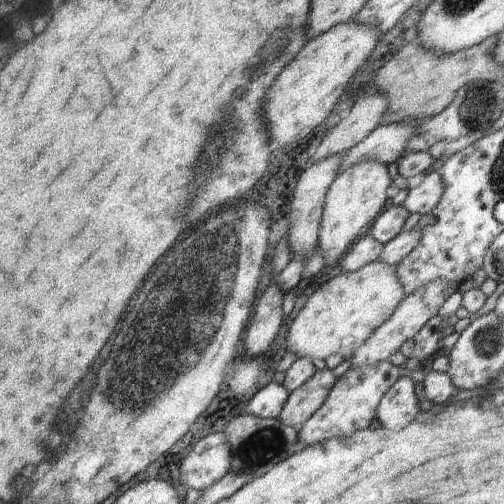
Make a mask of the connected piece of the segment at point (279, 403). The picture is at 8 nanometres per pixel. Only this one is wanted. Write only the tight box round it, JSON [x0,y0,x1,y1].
[245,383,290,418]

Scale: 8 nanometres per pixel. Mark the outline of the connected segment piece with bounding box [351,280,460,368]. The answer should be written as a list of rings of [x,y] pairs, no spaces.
[[[435,280],[431,284],[427,284],[425,288],[419,288],[417,292],[413,292],[411,296],[406,296],[399,305],[395,314],[381,328],[378,328],[369,340],[352,358],[352,366],[354,368],[363,368],[363,366],[371,366],[371,364],[379,364],[383,360],[389,360],[407,340],[414,339],[417,333],[433,318],[439,314],[441,306],[451,294],[457,292],[459,282],[447,282],[447,280]]]

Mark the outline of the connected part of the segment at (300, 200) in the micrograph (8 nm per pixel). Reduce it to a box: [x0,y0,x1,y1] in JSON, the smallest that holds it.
[288,155,343,262]

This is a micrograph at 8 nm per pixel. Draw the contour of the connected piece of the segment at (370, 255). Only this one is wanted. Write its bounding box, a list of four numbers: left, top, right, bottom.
[340,234,385,272]

